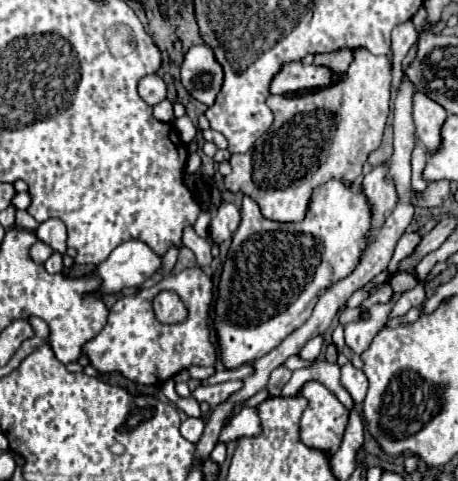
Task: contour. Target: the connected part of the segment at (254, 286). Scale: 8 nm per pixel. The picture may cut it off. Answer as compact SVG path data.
M337 179L315 189L307 217L301 223L277 223L265 219L259 205L247 195L243 195L241 217L243 221L235 231L237 235L233 235L233 243L223 263L213 315L213 327L217 331L225 369L237 369L245 363L257 361L261 355L275 349L289 333L299 329L311 317L311 311L323 291L353 271L361 251L371 241L367 239L367 231L371 229L371 209L363 191L357 189L357 185L345 187Z

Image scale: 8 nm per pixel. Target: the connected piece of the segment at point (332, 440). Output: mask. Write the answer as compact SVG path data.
M305 383L301 395L309 401L301 417L301 441L333 455L341 445L349 411L321 383Z

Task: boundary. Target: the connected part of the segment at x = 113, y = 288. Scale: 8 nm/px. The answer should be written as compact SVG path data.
M127 241L117 245L117 249L101 261L89 277L99 277L99 293L111 295L125 287L137 287L147 277L151 277L161 265L161 257L155 255L141 241Z

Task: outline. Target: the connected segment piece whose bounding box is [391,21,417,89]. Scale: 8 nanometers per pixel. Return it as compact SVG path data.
M405 21L401 25L397 25L393 29L391 35L393 43L391 43L391 53L393 53L393 87L399 87L401 81L401 61L407 55L407 51L411 49L411 45L417 41L417 31L413 21Z

